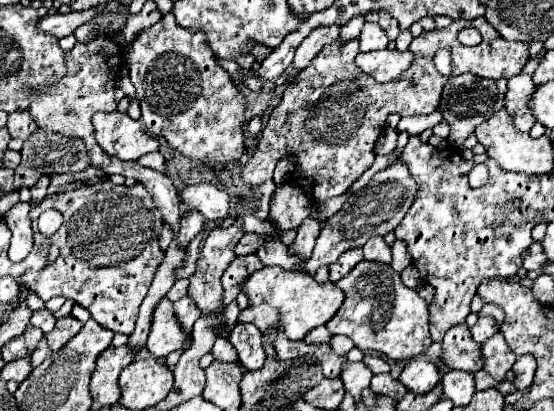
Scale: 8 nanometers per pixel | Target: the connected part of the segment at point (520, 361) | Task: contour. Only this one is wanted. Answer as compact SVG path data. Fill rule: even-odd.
M519 356L519 358L517 358L517 362L513 364L517 390L525 390L525 388L533 382L535 366L537 366L537 362L535 362L531 356Z

